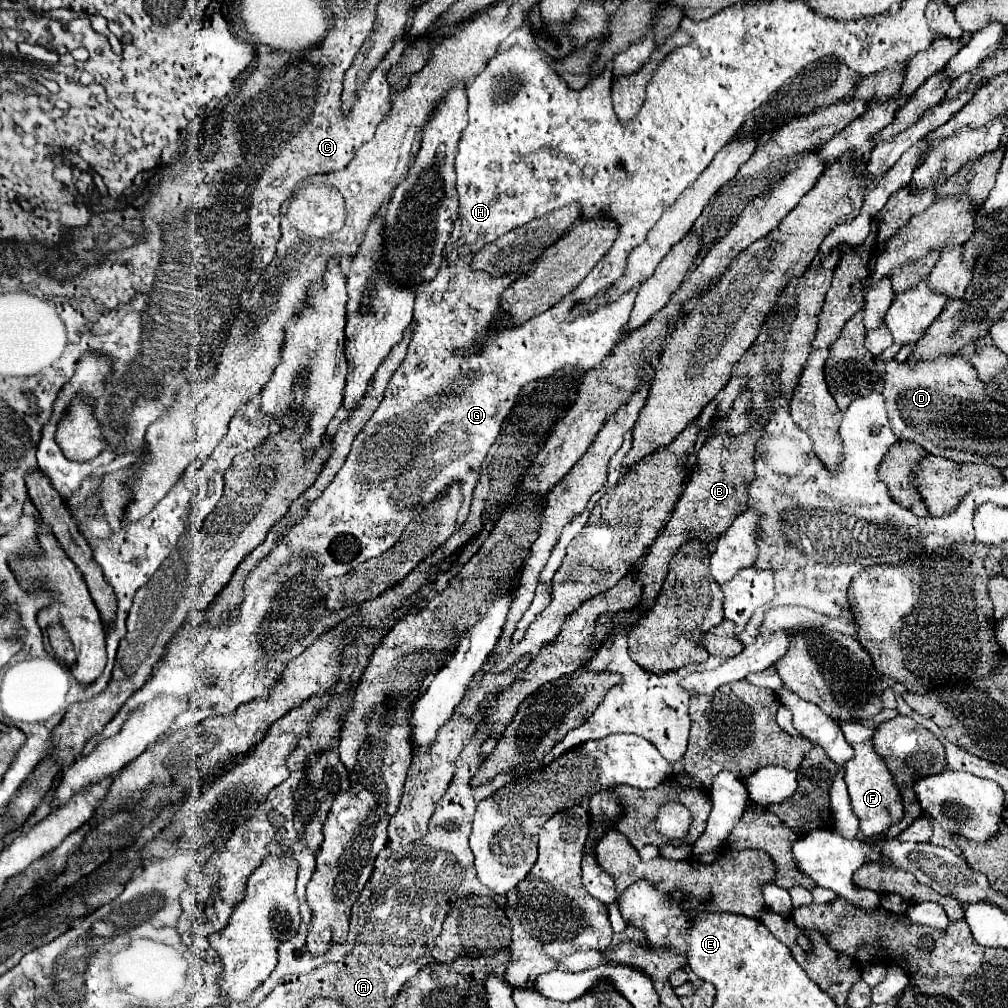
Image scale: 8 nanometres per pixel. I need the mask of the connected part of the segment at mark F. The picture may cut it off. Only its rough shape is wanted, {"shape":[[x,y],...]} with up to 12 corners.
{"shape":[[872,741],[844,765],[864,837],[904,817],[904,801]]}

